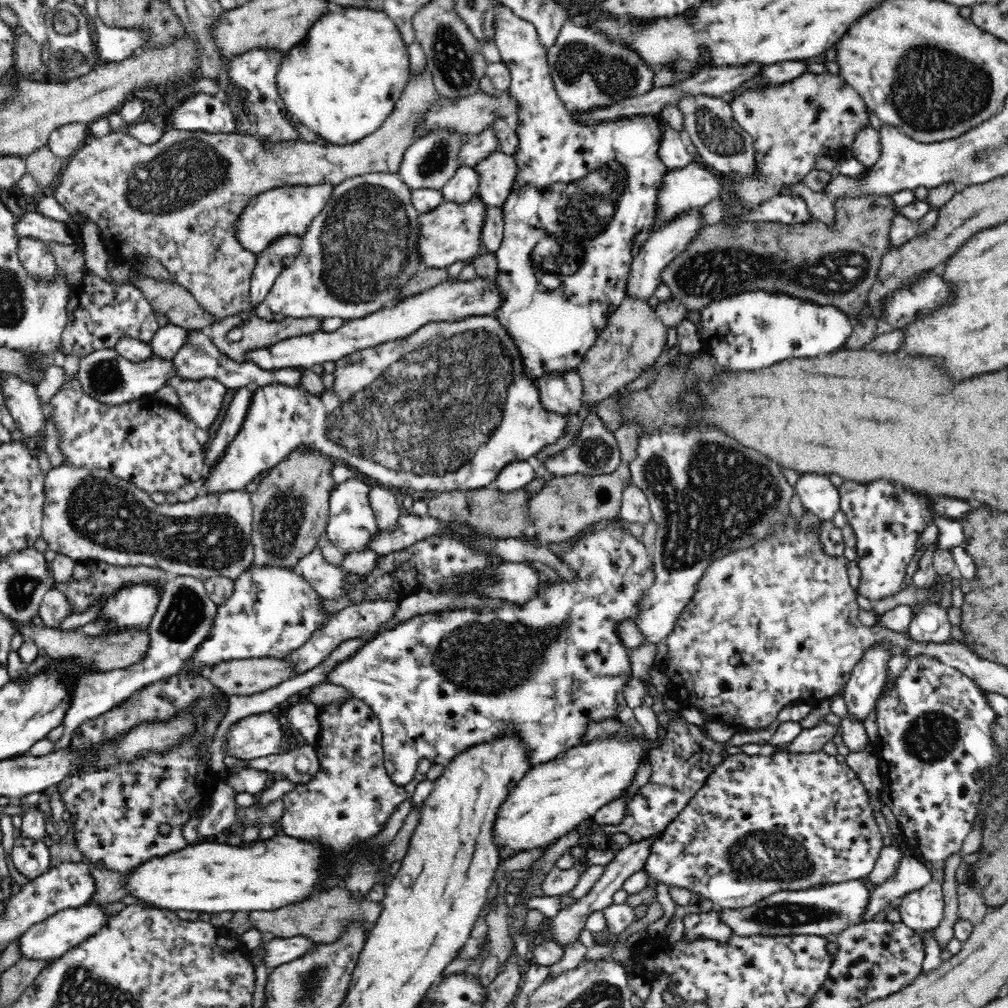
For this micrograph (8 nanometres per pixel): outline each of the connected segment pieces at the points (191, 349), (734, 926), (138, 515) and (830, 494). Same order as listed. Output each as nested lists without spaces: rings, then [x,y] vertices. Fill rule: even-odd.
[[[188,330],[188,342],[183,344],[172,360],[174,363],[174,375],[188,380],[200,380],[203,378],[216,379],[227,388],[242,388],[242,386],[251,386],[251,390],[257,387],[270,385],[273,383],[288,386],[303,386],[300,369],[285,368],[275,371],[267,371],[260,368],[252,361],[238,363],[218,351],[218,347],[206,337],[202,331]]]
[[[860,880],[832,885],[814,886],[802,890],[787,890],[770,894],[768,898],[744,908],[715,907],[718,921],[728,926],[733,936],[798,936],[816,935],[820,937],[840,933],[851,925],[861,923],[866,910],[870,889]]]
[[[52,467],[45,474],[41,537],[49,546],[49,556],[65,554],[79,563],[100,560],[112,566],[156,567],[172,576],[192,576],[200,581],[222,575],[236,581],[254,560],[251,532],[253,507],[251,494],[236,490],[216,496],[198,495],[187,502],[154,503],[151,494],[122,480],[104,468]]]
[[[802,473],[796,484],[796,492],[803,508],[822,522],[831,520],[841,510],[838,487],[830,482],[828,475]]]

